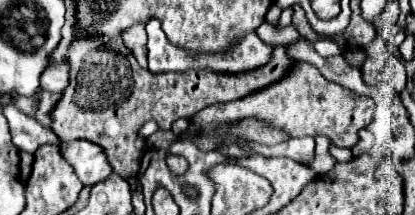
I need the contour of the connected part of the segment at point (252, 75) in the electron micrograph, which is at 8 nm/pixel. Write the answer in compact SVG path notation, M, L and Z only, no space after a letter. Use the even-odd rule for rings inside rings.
M104 35L96 37L76 37L68 49L70 81L62 91L60 101L50 111L50 129L60 141L88 139L102 145L112 161L114 173L124 177L136 177L140 171L140 159L146 151L146 139L138 135L142 125L152 119L156 107L156 121L160 129L168 131L172 123L180 117L192 119L200 109L240 99L272 81L280 79L292 59L284 53L284 47L274 47L272 57L266 65L244 73L216 73L216 71L168 71L152 73L138 65L132 51L124 45L120 37L108 39Z

